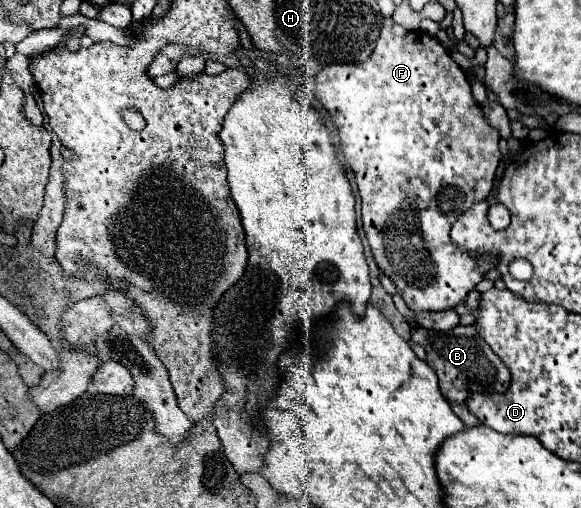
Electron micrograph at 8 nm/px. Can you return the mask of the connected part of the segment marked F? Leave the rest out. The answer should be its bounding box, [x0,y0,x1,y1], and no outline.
[314,18,501,312]

